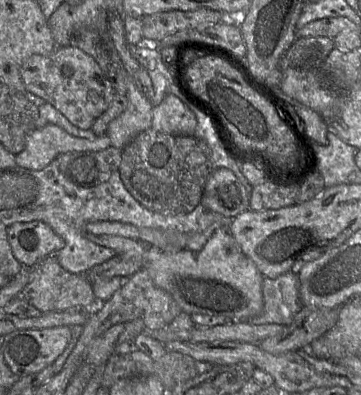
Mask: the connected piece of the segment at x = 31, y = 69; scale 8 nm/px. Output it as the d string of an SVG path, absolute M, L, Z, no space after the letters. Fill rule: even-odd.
M71 45L57 47L48 56L33 54L21 65L20 75L27 92L44 99L72 124L84 130L91 129L94 121L108 109L116 94L98 63L81 49ZM63 65L72 67L72 76L62 73Z

